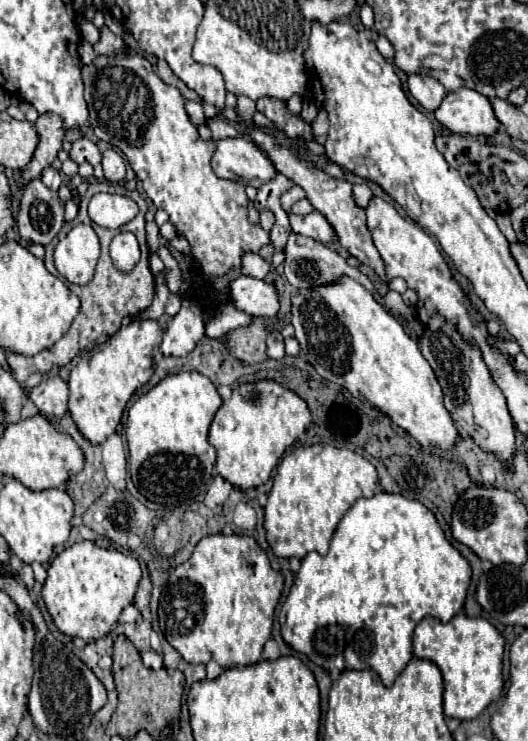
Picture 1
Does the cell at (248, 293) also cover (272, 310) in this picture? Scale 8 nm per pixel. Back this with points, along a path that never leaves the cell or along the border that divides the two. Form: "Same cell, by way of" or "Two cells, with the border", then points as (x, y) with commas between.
Same cell, by way of (249, 291)

